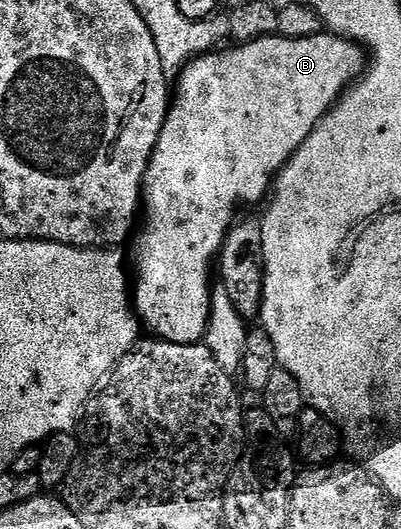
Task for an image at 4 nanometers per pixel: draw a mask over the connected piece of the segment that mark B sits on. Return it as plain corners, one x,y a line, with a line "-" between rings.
279,33
262,36
250,43
231,45
227,51
214,49
205,55
191,60
177,76
178,91
173,96
169,111
166,112
164,129
156,141
156,149
150,158
146,170
144,184
144,219
146,215
146,232
142,235
142,248
138,251
138,287
133,288
132,303
136,314
143,324
146,323
154,330
157,338
167,343
202,343
206,338
206,325
210,322
210,307
212,304
212,290
210,291
210,262
217,260
222,254
222,246
226,241
226,234
239,218
238,206
241,203
258,203
269,196
272,184
281,171
282,166
308,141
308,133
316,129
318,122
323,119
334,104
346,94
348,88
362,78
367,66
368,55
359,44
353,43
333,33
323,33
316,37
302,37
289,39

